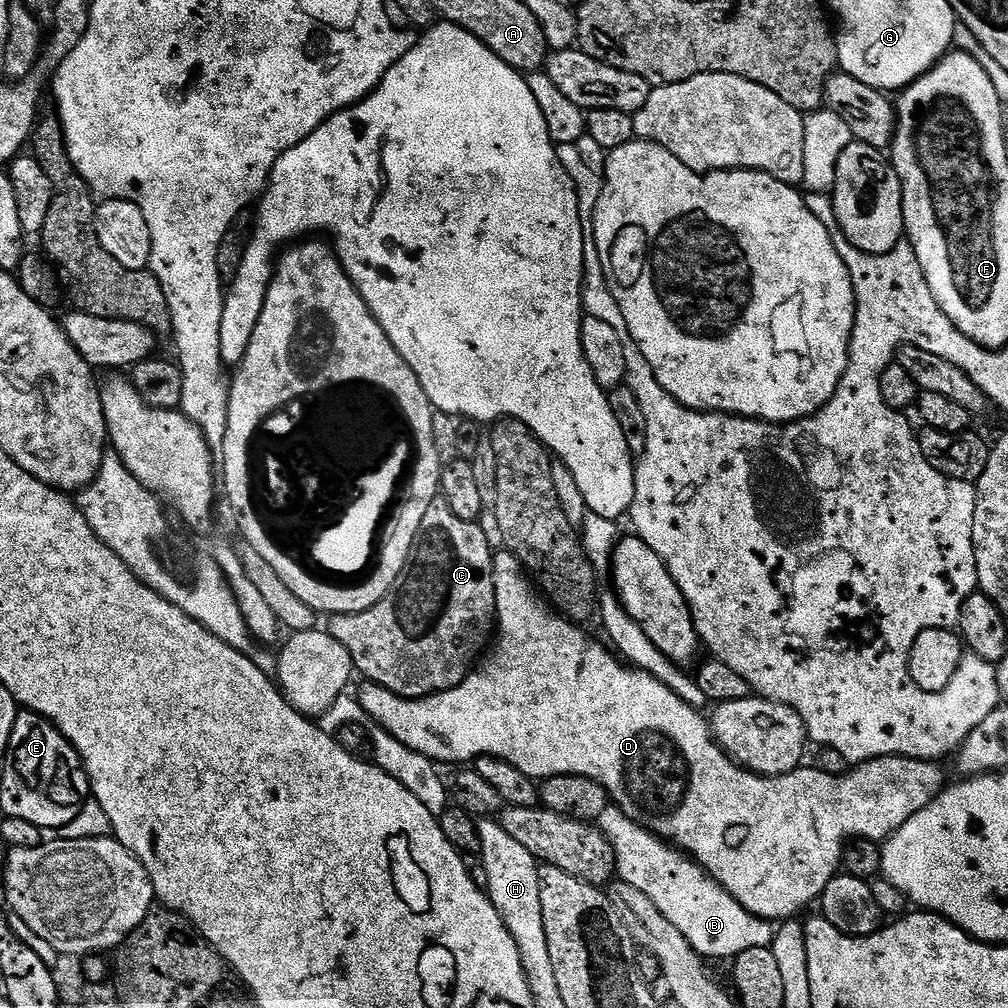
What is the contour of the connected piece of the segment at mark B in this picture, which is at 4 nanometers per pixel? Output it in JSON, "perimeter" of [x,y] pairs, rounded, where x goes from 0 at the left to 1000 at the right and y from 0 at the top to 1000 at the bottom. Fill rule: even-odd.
{"perimeter":[[[610,800],[597,804],[593,820],[609,843],[613,872],[629,879],[629,883],[637,883],[641,891],[657,903],[657,911],[661,911],[699,953],[722,954],[740,942],[765,938],[767,918],[740,904],[682,845],[642,825]]]}

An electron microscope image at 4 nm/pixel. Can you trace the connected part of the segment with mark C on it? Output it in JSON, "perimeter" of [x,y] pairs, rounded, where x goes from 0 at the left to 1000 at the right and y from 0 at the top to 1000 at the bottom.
{"perimeter":[[[439,494],[429,496],[423,505],[423,510],[419,513],[419,522],[415,522],[415,530],[411,534],[403,562],[399,565],[399,569],[395,569],[391,581],[387,581],[385,588],[371,601],[367,601],[363,605],[335,607],[326,614],[329,616],[323,619],[323,626],[335,637],[339,637],[340,641],[343,641],[343,645],[347,647],[347,653],[350,654],[352,666],[356,670],[361,670],[362,676],[379,681],[404,694],[418,694],[420,690],[430,690],[454,681],[464,671],[464,668],[469,666],[470,660],[477,654],[481,644],[485,642],[492,623],[492,594],[490,593],[490,577],[488,576],[490,544],[484,541],[484,532],[475,524],[476,522],[473,517],[454,514],[454,510],[450,510],[450,506],[446,506],[446,502]]]}

